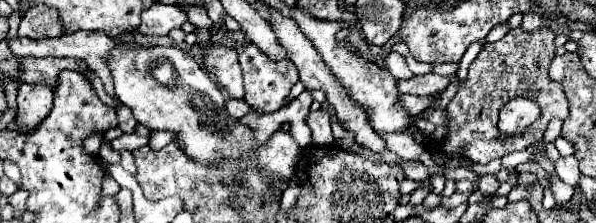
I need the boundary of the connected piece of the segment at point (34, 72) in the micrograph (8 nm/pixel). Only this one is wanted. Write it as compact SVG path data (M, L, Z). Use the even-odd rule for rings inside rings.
M22 57L22 73L18 73L18 81L24 83L46 83L56 87L56 77L62 69L82 71L86 67L80 59L36 59L36 57Z

